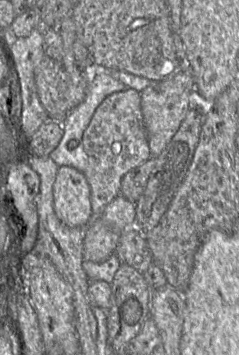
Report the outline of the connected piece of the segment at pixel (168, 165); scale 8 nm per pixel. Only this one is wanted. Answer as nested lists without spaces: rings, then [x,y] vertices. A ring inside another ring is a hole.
[[[189,109],[178,131],[174,134],[165,149],[156,157],[155,166],[141,196],[135,203],[134,225],[147,240],[147,235],[158,225],[166,213],[178,187],[183,182],[192,162],[199,141],[203,116],[195,109]]]

